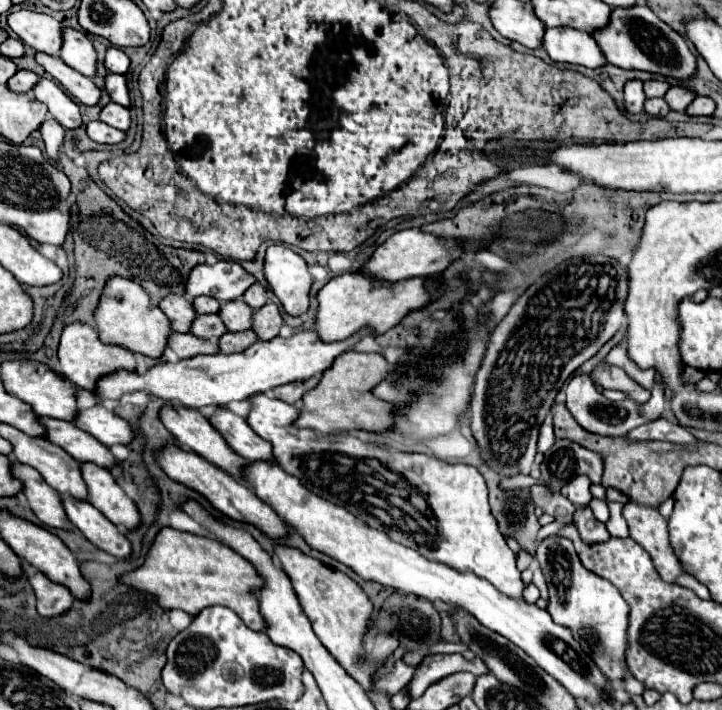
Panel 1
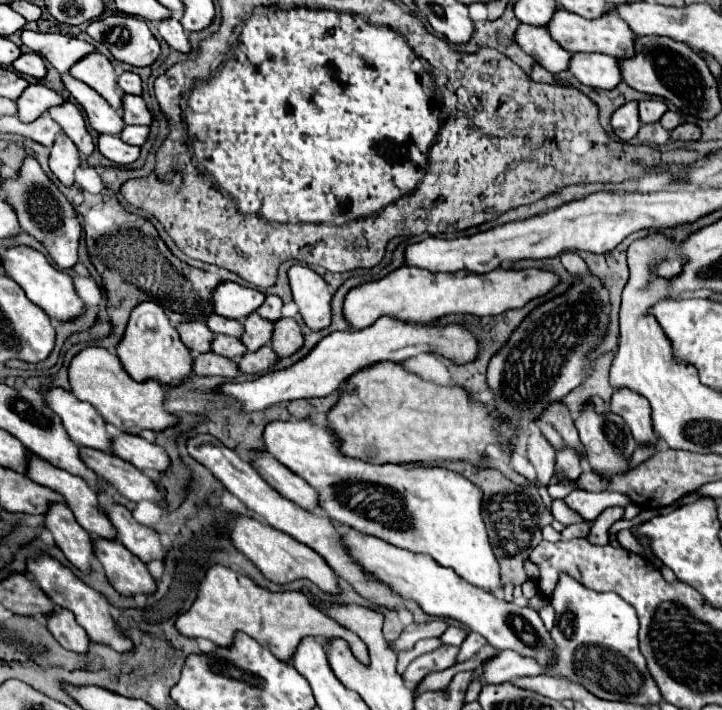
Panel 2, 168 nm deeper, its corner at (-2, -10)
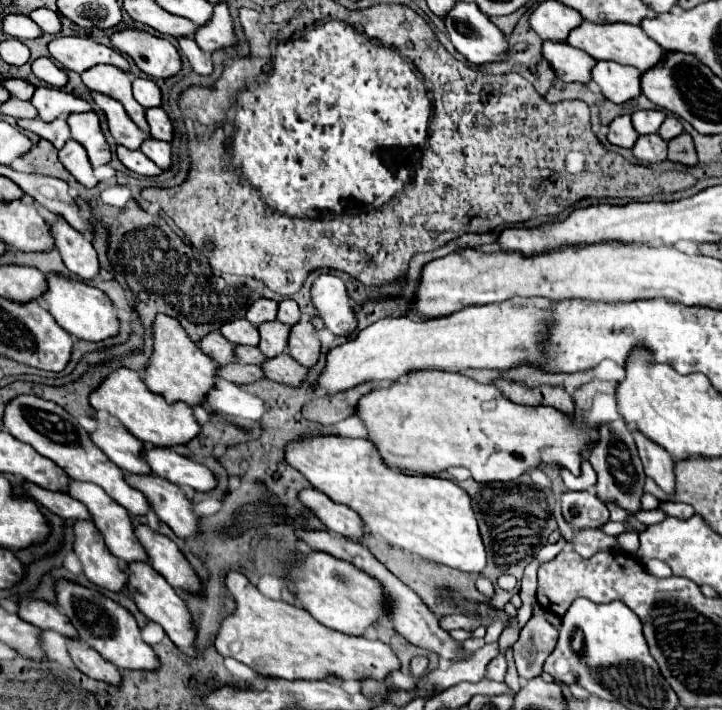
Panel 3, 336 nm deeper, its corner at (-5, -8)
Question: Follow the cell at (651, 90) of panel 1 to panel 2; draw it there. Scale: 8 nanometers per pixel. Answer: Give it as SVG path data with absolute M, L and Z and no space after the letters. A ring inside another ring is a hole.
M652 98L652 100L646 100L646 102L638 104L638 114L640 114L640 120L644 124L658 122L666 110L668 110L666 104L662 100L658 100L658 98Z

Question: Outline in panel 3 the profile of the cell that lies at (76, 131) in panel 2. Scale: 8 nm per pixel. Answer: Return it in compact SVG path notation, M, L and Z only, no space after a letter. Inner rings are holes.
M95 112L69 114L67 124L71 128L71 138L77 140L87 150L93 166L101 166L111 160L111 150L101 132L99 116Z

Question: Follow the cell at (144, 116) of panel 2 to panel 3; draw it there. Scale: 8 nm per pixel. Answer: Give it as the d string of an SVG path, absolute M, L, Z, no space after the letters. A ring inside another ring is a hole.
M149 108L149 110L145 110L145 116L147 116L147 122L149 122L153 138L165 140L165 142L169 142L173 138L171 122L169 122L167 114L161 108Z

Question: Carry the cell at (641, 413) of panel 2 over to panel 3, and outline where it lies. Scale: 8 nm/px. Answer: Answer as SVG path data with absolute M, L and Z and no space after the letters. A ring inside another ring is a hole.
M633 430L633 438L637 442L637 450L639 450L645 474L653 478L665 492L671 492L675 486L675 476L673 476L673 462L669 452L663 450L659 444L651 442L639 430Z

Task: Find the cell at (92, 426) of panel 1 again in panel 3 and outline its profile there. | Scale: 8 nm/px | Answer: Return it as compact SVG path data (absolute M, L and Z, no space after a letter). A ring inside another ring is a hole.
M145 446L141 450L141 456L151 466L153 474L167 478L169 482L187 484L199 492L207 492L207 490L215 488L215 476L209 468L173 452L171 448Z

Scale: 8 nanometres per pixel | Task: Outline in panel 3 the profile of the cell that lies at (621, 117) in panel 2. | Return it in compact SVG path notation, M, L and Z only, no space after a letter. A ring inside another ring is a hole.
M617 116L611 124L609 124L609 134L607 134L609 142L615 146L623 146L623 148L633 148L635 140L639 138L639 134L633 130L633 122L631 116Z

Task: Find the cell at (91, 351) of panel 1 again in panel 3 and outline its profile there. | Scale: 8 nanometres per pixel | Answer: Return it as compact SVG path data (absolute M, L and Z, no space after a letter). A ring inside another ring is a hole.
M125 366L109 372L103 382L89 394L89 402L95 410L107 410L111 416L119 418L119 422L141 442L149 442L151 446L173 446L185 444L199 434L199 424L191 412L191 406L185 402L167 404L161 394L147 390L143 380L135 370Z

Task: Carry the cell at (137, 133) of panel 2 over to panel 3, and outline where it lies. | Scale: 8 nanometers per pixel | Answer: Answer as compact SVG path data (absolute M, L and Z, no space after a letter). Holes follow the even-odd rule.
M149 136L141 144L141 152L145 156L149 156L163 170L171 166L171 146L167 142L163 142L163 140L155 140L155 138Z

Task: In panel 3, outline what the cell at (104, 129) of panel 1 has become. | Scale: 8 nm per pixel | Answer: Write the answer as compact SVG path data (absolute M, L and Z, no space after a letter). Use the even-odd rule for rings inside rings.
M117 146L117 156L135 174L141 174L141 176L161 174L161 168L155 162L151 162L141 150L129 150L129 148L123 148L123 146Z

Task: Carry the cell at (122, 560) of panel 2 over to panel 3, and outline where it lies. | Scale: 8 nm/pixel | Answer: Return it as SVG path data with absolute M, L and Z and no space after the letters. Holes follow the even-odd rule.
M129 562L123 572L127 574L127 592L137 604L137 608L153 622L161 624L167 636L187 654L195 654L193 642L195 642L195 628L191 624L191 614L185 606L185 602L179 598L179 594L169 586L169 582L157 574L147 562Z

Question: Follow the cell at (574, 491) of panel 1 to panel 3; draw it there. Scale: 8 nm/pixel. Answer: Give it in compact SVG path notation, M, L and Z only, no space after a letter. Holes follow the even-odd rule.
M571 492L561 496L563 518L575 528L599 528L609 520L605 504L593 492Z

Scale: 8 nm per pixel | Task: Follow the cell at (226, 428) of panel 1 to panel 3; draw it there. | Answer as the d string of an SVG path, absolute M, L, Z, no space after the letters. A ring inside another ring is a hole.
M303 488L299 490L299 500L333 532L353 538L357 542L361 542L361 534L365 532L363 524L359 522L359 516L343 506L333 502L331 498L327 498L323 492L319 492L317 488Z

